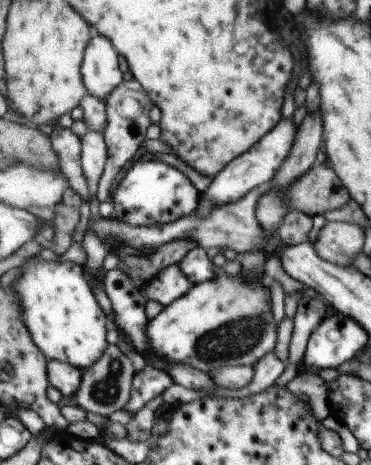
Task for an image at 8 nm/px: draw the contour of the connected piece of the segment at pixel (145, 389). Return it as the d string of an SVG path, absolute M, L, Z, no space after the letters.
M145 365L142 370L134 373L129 398L123 409L134 415L149 400L161 395L173 383L174 380L163 368Z

